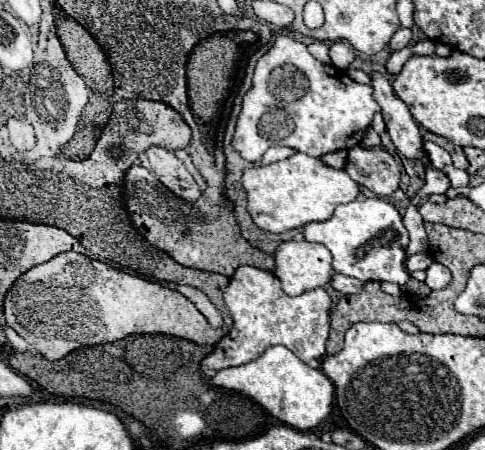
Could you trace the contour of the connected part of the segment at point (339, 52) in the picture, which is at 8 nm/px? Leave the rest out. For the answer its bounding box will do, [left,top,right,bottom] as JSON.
[330,41,356,71]

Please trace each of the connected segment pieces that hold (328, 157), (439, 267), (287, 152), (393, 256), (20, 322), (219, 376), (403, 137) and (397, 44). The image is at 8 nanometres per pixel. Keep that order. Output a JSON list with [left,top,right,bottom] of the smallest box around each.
[[320,149,348,169],[424,261,452,289],[262,147,294,165],[302,197,410,287],[4,251,224,361],[212,345,334,431],[370,71,424,159],[390,29,412,51]]

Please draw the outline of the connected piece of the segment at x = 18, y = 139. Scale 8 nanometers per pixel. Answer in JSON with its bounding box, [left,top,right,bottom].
[6,119,36,151]

